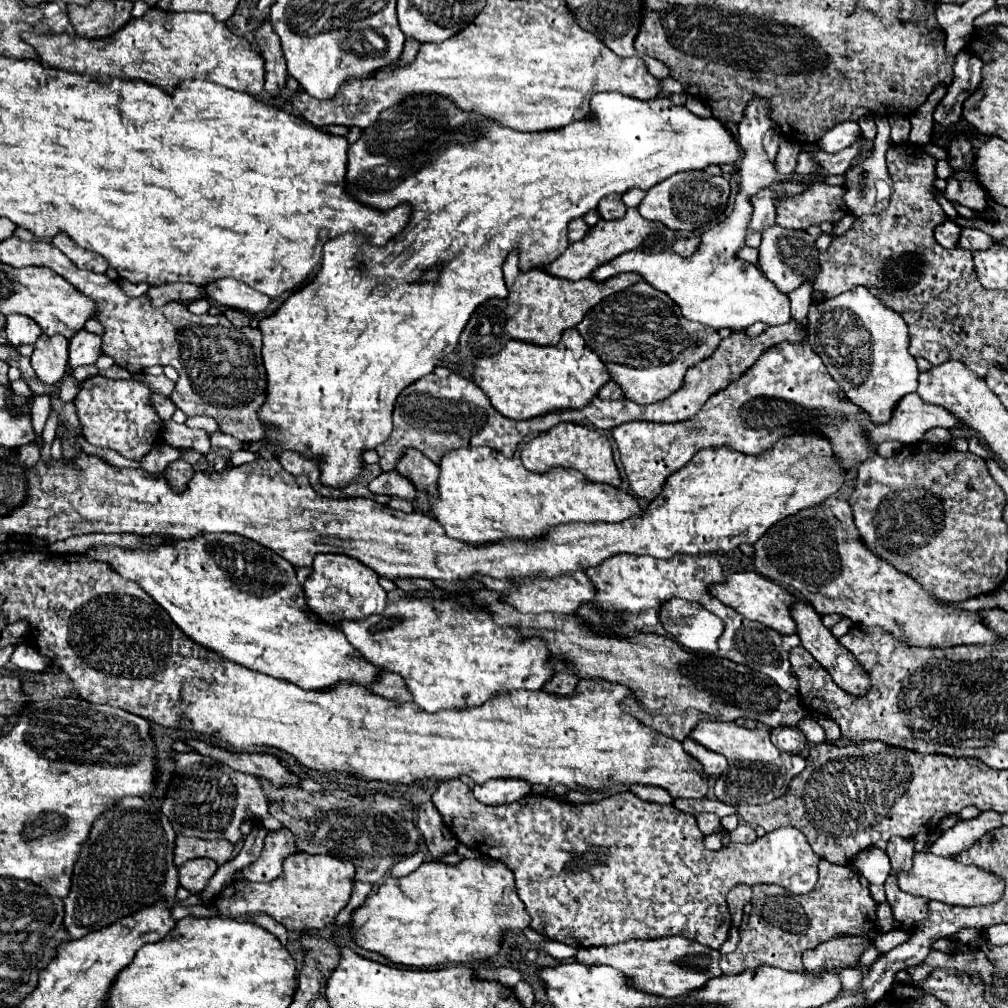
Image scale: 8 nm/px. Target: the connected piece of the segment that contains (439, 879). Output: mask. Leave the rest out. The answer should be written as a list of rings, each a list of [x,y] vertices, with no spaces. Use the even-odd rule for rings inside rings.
[[[476,858],[454,866],[432,860],[400,880],[386,878],[352,914],[352,926],[362,948],[380,952],[396,964],[432,968],[446,962],[470,964],[496,956],[506,932],[528,926],[528,914],[518,898],[514,872],[500,860]]]

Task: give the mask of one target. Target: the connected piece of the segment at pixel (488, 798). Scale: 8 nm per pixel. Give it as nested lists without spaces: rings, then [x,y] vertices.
[[[490,780],[488,784],[476,784],[474,796],[484,804],[508,804],[528,796],[530,784],[524,780]]]

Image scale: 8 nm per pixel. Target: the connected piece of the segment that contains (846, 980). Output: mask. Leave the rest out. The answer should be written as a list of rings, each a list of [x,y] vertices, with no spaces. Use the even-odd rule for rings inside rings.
[[[845,968],[840,972],[839,978],[845,990],[860,990],[862,980],[862,973],[860,971]]]

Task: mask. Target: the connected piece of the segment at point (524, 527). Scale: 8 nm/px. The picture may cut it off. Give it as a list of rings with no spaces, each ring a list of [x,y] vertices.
[[[480,446],[480,448],[458,448],[450,450],[440,460],[440,478],[438,478],[438,496],[428,494],[428,502],[434,518],[446,530],[450,538],[468,542],[468,544],[486,544],[506,538],[536,538],[548,532],[548,528],[568,522],[622,522],[628,516],[640,514],[636,498],[624,490],[618,490],[608,484],[588,484],[584,476],[572,468],[550,468],[542,474],[528,472],[518,456],[506,458],[504,454]]]

